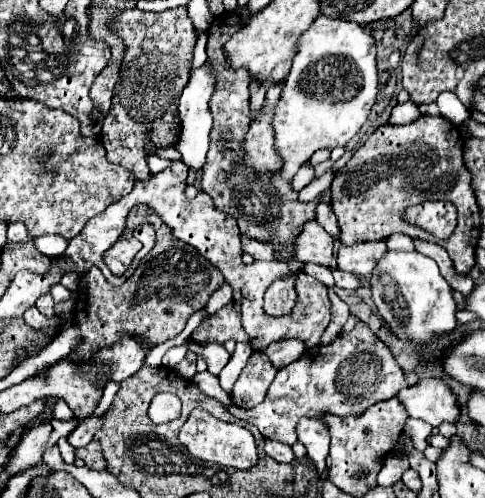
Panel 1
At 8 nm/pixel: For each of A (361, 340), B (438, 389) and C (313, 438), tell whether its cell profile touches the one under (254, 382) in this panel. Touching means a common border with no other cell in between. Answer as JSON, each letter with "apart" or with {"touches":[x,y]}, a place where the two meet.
{"A":{"touches":[263,398]},"B":"apart","C":"apart"}

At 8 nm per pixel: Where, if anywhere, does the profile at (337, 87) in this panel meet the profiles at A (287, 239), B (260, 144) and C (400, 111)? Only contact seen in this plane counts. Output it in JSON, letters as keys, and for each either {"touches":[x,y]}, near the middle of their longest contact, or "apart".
{"A":{"touches":[283,176]},"B":{"touches":[274,141]},"C":"apart"}

